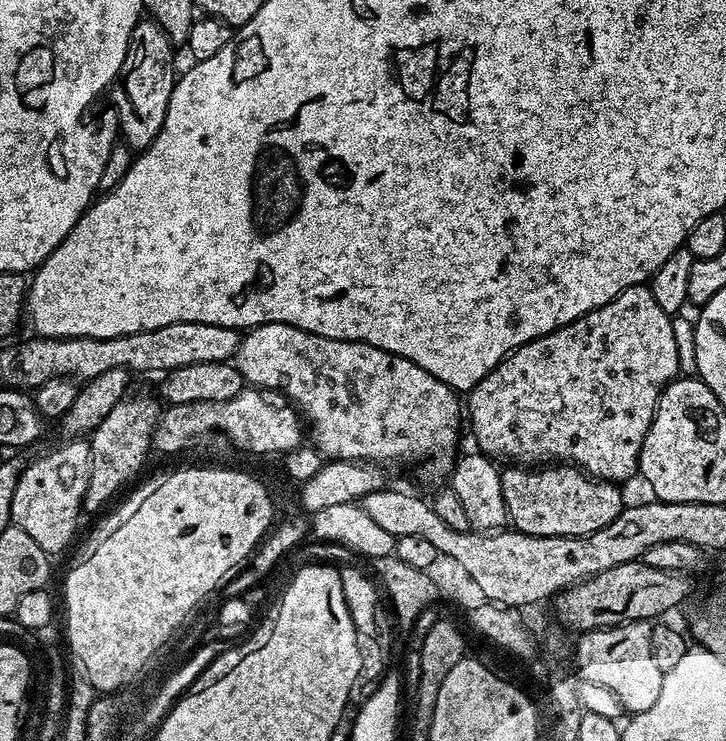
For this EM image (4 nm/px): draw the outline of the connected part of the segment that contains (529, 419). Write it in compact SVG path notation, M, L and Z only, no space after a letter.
M647 283L635 284L630 286L626 290L622 290L622 294L618 294L610 302L606 302L606 306L596 308L593 312L587 312L585 316L580 316L574 322L570 322L565 328L559 328L552 331L550 334L538 337L537 340L532 340L529 344L524 344L521 348L511 352L509 356L504 357L502 363L498 366L494 366L494 370L490 370L490 374L486 374L486 378L482 378L482 382L478 382L473 386L472 391L467 393L466 396L466 420L472 423L472 436L476 439L475 447L484 455L495 458L497 461L508 460L504 462L515 462L520 466L540 466L545 462L567 462L585 472L590 476L596 477L598 480L606 480L609 482L621 482L620 480L628 480L633 475L637 475L640 467L640 451L642 450L642 442L646 438L646 434L650 430L652 425L652 419L656 413L656 404L660 400L660 394L664 391L664 388L674 379L677 379L680 372L680 363L678 362L678 342L674 342L674 326L672 325L673 317L666 314L666 310L662 310L662 306L658 306L658 302L654 302L654 294L651 287Z

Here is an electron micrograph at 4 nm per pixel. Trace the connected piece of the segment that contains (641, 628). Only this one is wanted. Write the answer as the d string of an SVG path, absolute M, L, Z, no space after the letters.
M631 620L628 624L619 624L613 628L599 628L583 633L576 644L576 668L583 679L598 682L598 686L607 686L618 694L625 713L635 714L650 710L658 702L658 693L662 690L664 674L654 662L650 650L652 624L647 620Z

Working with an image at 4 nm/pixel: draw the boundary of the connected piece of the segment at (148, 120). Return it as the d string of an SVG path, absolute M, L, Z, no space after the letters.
M141 18L134 30L130 30L130 42L126 46L126 58L117 74L110 97L116 105L118 132L123 143L133 150L148 148L158 138L162 122L166 122L166 110L170 106L170 94L178 79L174 45L151 18Z

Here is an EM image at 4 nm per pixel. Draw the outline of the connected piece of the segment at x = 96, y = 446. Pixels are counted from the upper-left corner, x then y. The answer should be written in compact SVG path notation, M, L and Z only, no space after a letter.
M140 396L137 400L119 400L102 418L102 422L90 434L92 445L92 476L84 495L83 511L96 512L123 484L128 484L144 468L148 452L153 451L152 433L160 420L162 405L152 396Z

